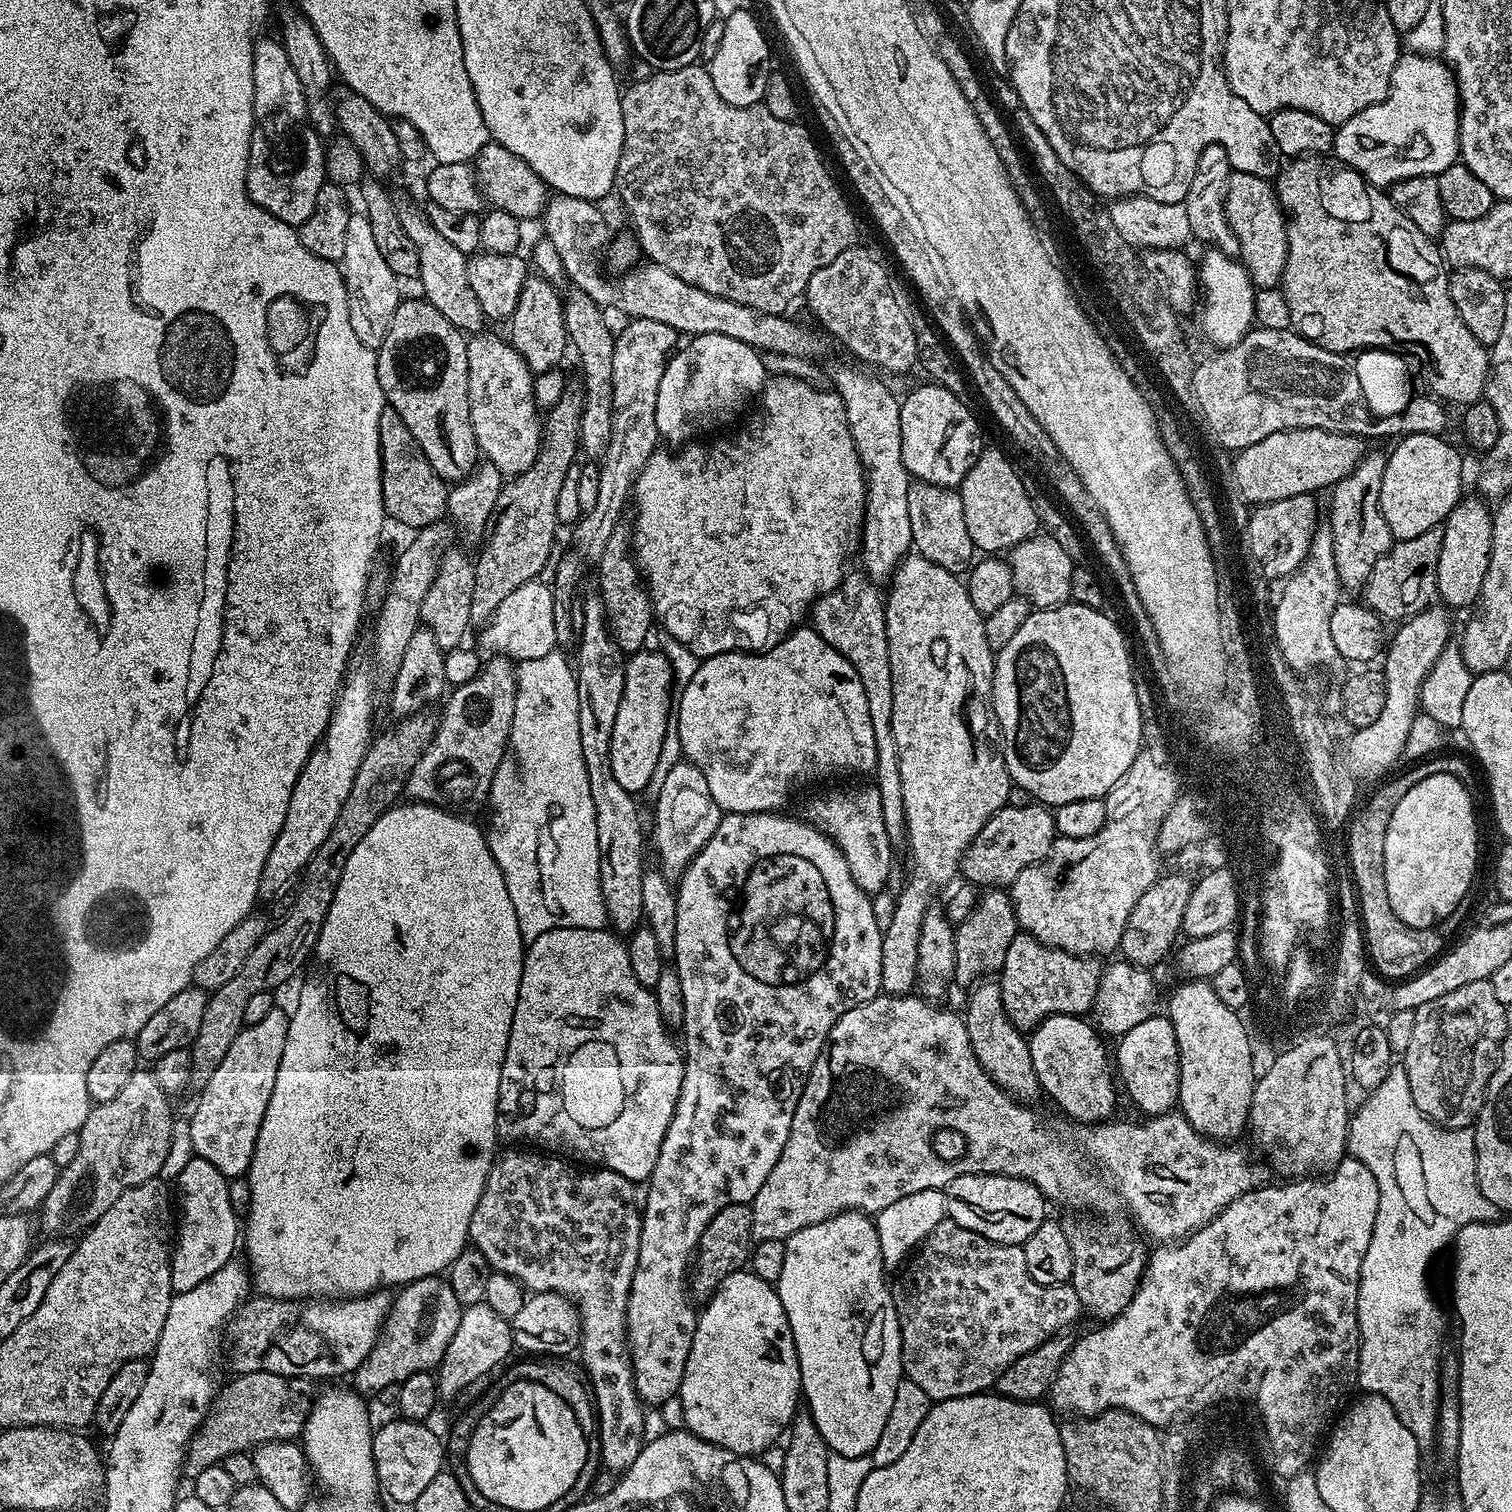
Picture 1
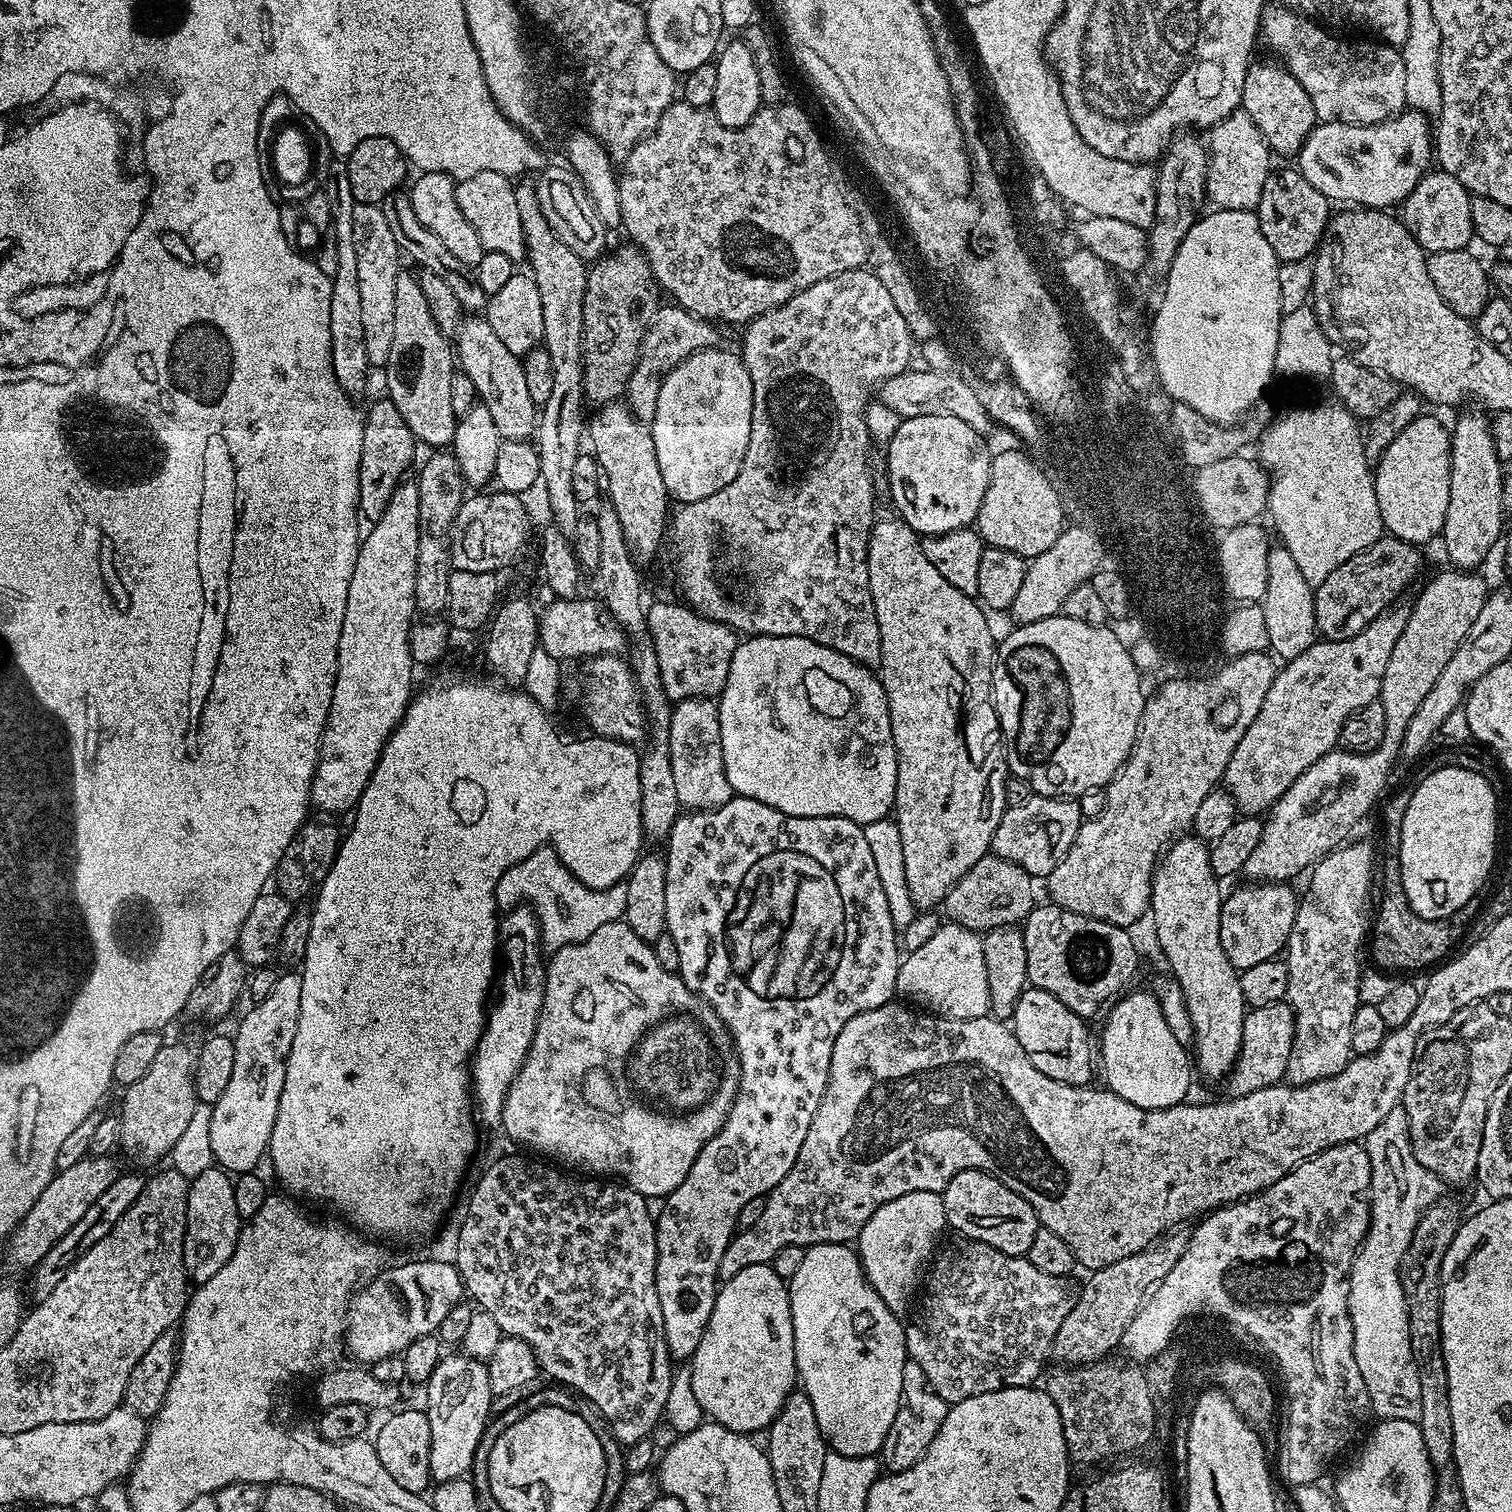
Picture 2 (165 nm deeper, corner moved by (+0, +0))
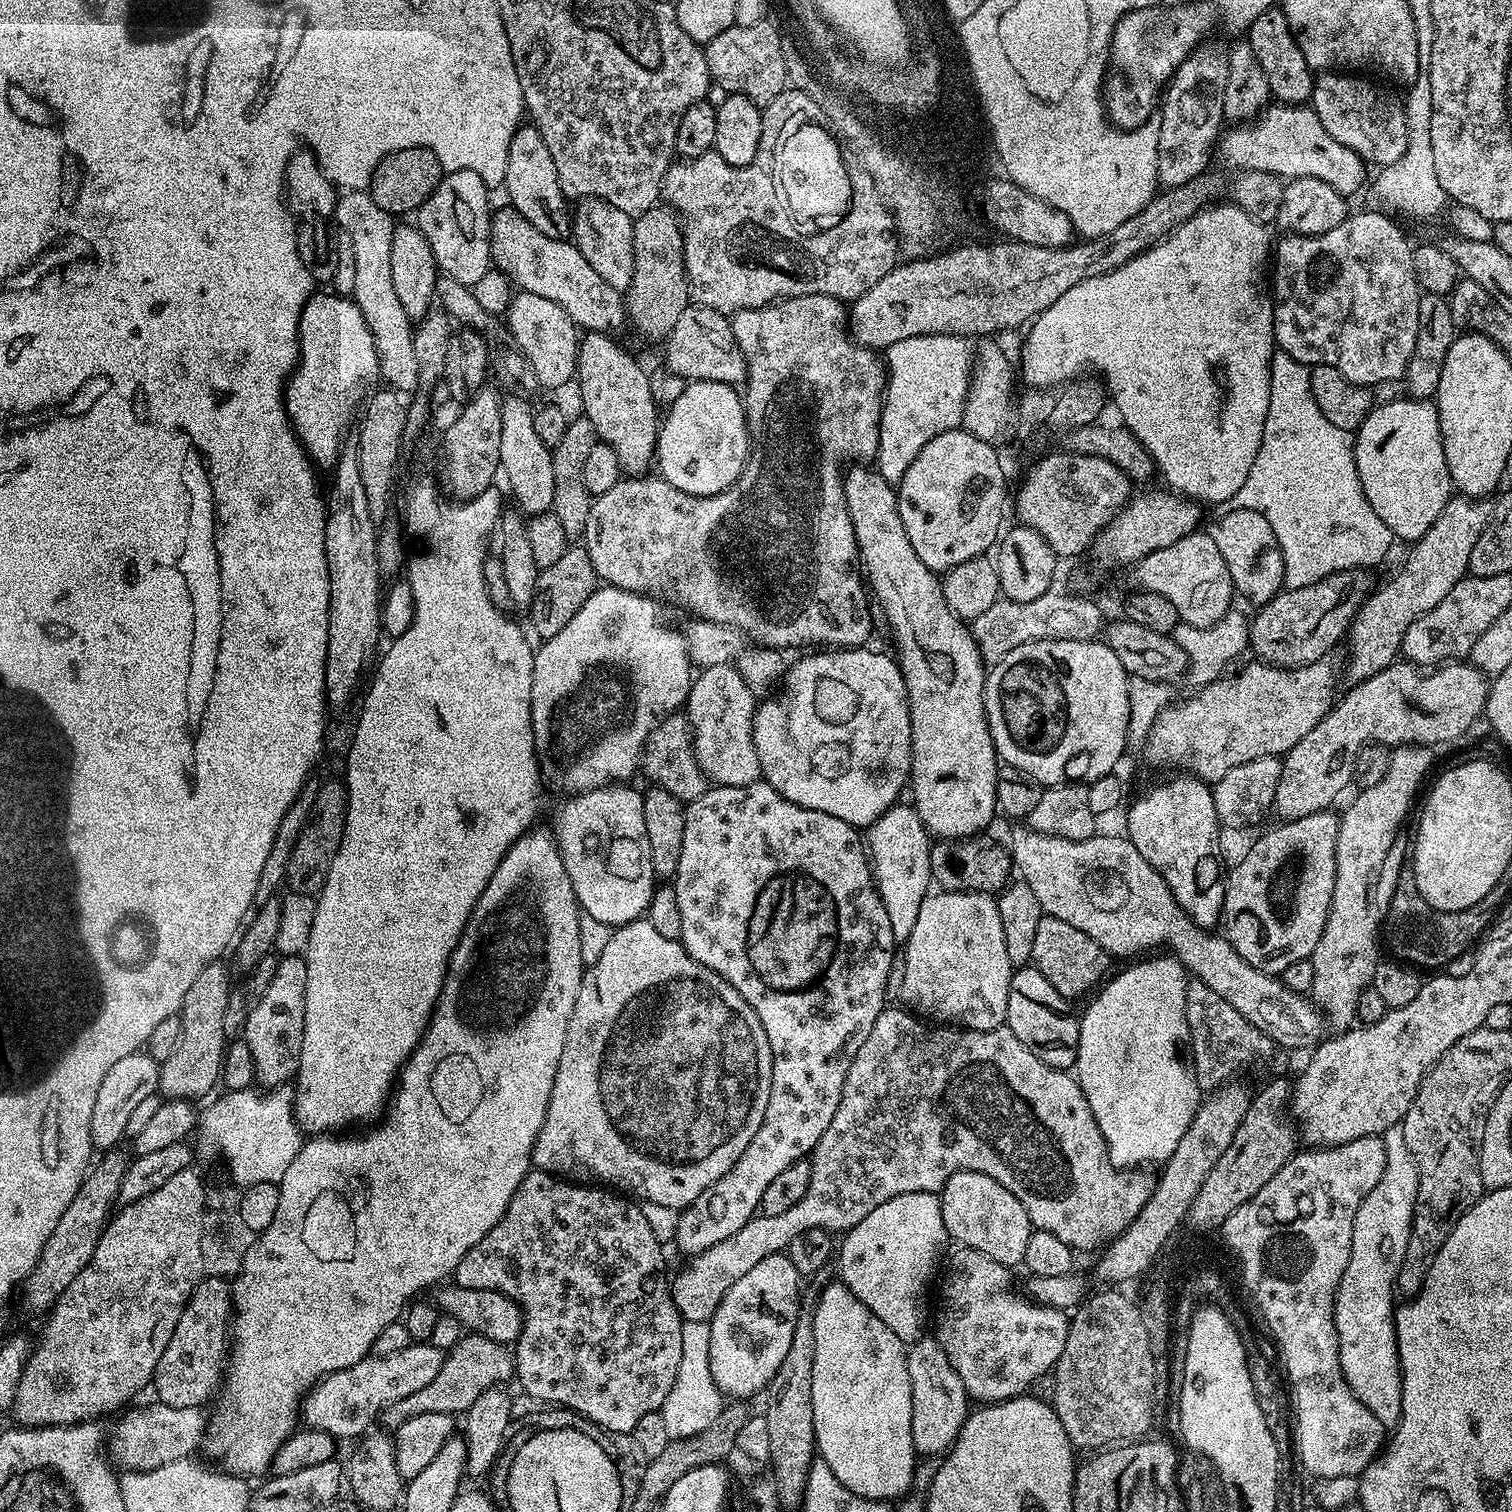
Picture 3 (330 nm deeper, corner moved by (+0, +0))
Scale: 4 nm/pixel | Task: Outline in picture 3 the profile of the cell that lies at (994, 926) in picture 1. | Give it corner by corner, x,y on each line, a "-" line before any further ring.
977,834
962,840
936,842
929,850
932,880
946,892
986,892
999,894
1008,887
1014,867
1012,853
1002,843
987,840
987,835

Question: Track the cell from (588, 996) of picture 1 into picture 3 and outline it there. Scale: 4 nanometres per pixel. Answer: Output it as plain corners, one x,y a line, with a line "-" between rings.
646,918
631,920
613,931
610,943
602,949
602,958
584,969
582,986
574,1002
570,1026
566,1030
566,1046
562,1046
558,1074
550,1090
546,1118
532,1147
532,1168
551,1172
553,1176
567,1178
572,1182
607,1186
609,1189
631,1194
640,1202
659,1202
662,1206
677,1210
689,1208
694,1198
698,1198
698,1194
702,1194
706,1186
718,1182
718,1178
722,1178
722,1174
726,1174
726,1170
730,1170
734,1162
738,1162
738,1158
746,1154
746,1146
754,1142
754,1134
758,1134
758,1126
762,1126
762,1118
766,1114
766,1102
770,1102
771,1077
770,1042
766,1038
766,1030
762,1030
762,1022
758,1022
758,1014
754,1014
746,998
742,998
742,994
738,994
738,990
734,990
734,986
730,986
726,978
714,974
714,970
703,968
694,958
690,958
679,940
671,940
658,934
658,930
654,930
654,926
650,926

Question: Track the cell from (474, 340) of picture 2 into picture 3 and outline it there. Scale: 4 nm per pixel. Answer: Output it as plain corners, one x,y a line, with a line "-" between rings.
505,395
500,401
502,410
502,450
500,451
500,467
502,476
508,479
508,488
517,500
519,511
535,518
547,512
554,502
554,462
552,449
538,438
538,430
534,430
533,405
528,405
520,396

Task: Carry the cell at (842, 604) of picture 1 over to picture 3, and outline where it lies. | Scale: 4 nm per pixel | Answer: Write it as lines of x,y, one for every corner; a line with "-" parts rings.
826,294
786,296
761,308
733,312
730,323
738,342
738,350
742,350
742,358
746,358
748,371
748,379
742,388
742,399
750,443
748,461
744,463
742,474
726,491
713,496
686,494
662,478
621,478
617,484
610,486
610,490
606,490
606,494
593,499
590,518
586,518
586,530
582,535
582,546
590,554
597,577
605,585
627,592
647,594
661,601
669,600
670,603
693,612
693,617
737,628
746,634
749,641
757,640
755,643
765,649
783,650
782,648
796,648
799,644
816,644
812,646
851,650
867,645
872,636
872,612
868,609
870,592
858,567
854,526
850,522
850,510
846,508
844,497
844,471
849,462
872,462
878,454
880,415
884,409
886,391
885,361
881,357
879,360
876,357
879,355
873,349
857,344
852,339
848,331
845,301
835,300

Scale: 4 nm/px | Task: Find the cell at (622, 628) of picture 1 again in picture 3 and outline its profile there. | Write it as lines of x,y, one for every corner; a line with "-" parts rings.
585,331
580,338
580,354
576,357
575,379
580,380
580,404
583,415
596,428
597,437
618,454
621,473
632,478
645,475
656,458
656,439
660,436
661,413
656,413
656,396
644,368
607,332

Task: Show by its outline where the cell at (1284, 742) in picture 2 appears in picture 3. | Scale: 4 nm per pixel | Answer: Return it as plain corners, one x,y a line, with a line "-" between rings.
1453,495
1442,514
1434,518
1434,526
1411,545
1404,565
1365,600
1356,611
1352,627
1346,633
1349,681
1359,682
1378,674
1401,655
1406,630
1422,614
1434,610
1459,580
1469,571
1470,554
1479,535
1491,518
1493,505
1484,498

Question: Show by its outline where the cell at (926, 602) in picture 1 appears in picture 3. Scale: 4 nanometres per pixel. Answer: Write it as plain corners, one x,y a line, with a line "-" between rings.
852,466
844,472
844,497
846,508
850,510
850,522
854,526
858,560
866,573
875,603
876,600
880,603
880,608
888,619
888,628
892,631
893,642
896,643
894,656
899,663
908,695
912,727
911,803
929,837
951,842
983,833
984,827
991,822
992,815
997,815
998,812
998,757
984,705
986,665
972,636
972,629
965,621
956,617
950,606
946,606
941,577
931,572
926,562
922,562
922,558
914,554
914,546
910,546
910,538
906,538
906,526
902,526
898,492
894,485
886,482
886,478
882,478
879,471
871,467

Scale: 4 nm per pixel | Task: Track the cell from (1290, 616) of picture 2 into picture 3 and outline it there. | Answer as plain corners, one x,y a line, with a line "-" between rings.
1232,508
1208,528
1219,554
1226,561
1233,589
1254,606
1268,604
1283,589
1285,563
1270,522
1253,508

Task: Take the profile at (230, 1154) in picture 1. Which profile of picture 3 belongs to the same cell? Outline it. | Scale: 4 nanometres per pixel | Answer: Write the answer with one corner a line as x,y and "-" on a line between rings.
303,955
280,956
278,970
264,996
252,1004
243,1024
242,1038
254,1054
256,1079
264,1086
284,1086
300,1069
302,1034
306,1018
306,962

